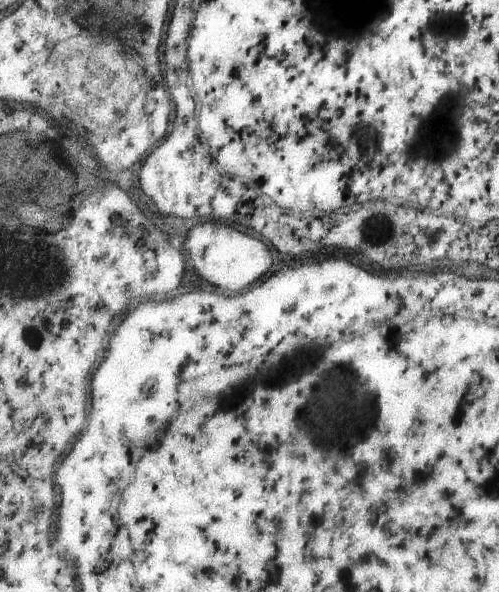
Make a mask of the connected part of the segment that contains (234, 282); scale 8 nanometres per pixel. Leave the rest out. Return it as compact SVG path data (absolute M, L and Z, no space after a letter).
M208 222L194 228L190 232L186 246L192 252L194 266L200 270L200 274L206 280L210 280L216 286L230 288L234 292L236 290L242 292L250 288L254 280L258 282L264 276L268 276L270 266L274 266L274 254L270 252L270 246L264 240L254 238L252 234L246 234L246 232L240 232L234 226L226 226L218 222Z

